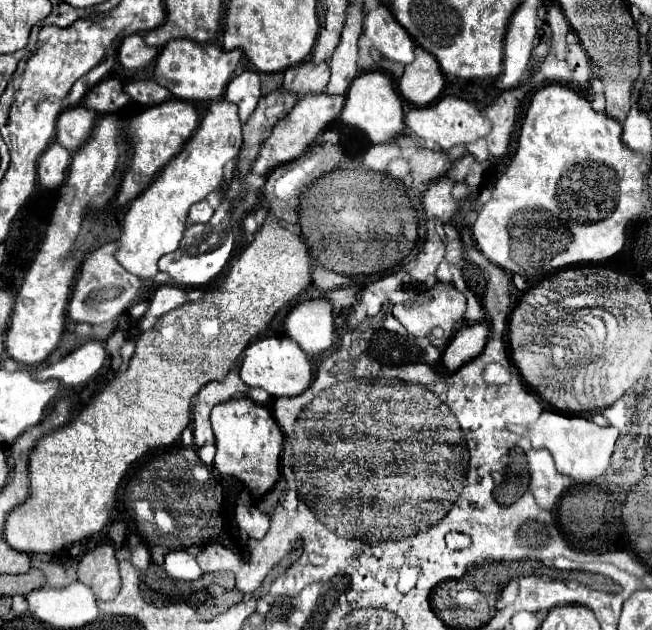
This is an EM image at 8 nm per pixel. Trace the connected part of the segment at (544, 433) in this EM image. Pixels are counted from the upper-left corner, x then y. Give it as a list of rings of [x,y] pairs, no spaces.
[[[543,411],[539,419],[527,427],[525,433],[531,439],[533,447],[549,449],[553,453],[557,469],[577,483],[591,483],[607,471],[615,441],[619,437],[619,431],[615,427],[599,427],[585,417],[563,415],[555,411]]]

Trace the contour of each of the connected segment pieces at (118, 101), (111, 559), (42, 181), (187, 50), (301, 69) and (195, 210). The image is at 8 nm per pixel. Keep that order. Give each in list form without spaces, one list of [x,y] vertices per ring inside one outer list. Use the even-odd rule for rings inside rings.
[[[107,77],[95,89],[89,89],[89,93],[83,99],[83,105],[91,111],[97,111],[99,115],[111,115],[121,111],[129,103],[129,97],[123,93],[123,85],[119,79]]]
[[[111,543],[99,545],[93,551],[85,553],[77,567],[77,577],[93,589],[97,599],[109,601],[119,595],[121,577],[119,565],[115,559],[115,547]]]
[[[51,143],[45,149],[45,153],[39,157],[39,165],[37,165],[39,185],[45,189],[59,189],[59,185],[63,185],[65,181],[69,159],[71,159],[71,153],[67,149],[63,149],[57,143]]]
[[[187,39],[169,41],[157,57],[153,79],[167,87],[173,97],[181,101],[217,101],[223,97],[223,89],[231,81],[235,67],[241,59],[241,51],[223,51],[213,43],[195,43]]]
[[[305,61],[303,65],[297,65],[297,67],[291,67],[285,71],[281,91],[297,93],[297,95],[323,93],[323,89],[327,87],[327,81],[329,81],[327,63],[313,65],[311,61]]]
[[[207,199],[191,205],[191,209],[189,209],[189,221],[191,223],[207,223],[211,217],[213,217],[213,209],[207,203]]]

